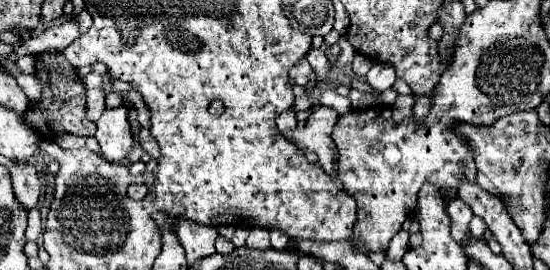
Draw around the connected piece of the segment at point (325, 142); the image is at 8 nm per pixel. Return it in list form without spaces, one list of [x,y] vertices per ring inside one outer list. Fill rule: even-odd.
[[[317,107],[307,119],[305,129],[285,131],[285,139],[295,143],[303,151],[315,151],[319,157],[319,165],[333,179],[337,177],[335,165],[335,143],[331,139],[333,125],[337,123],[337,111],[331,107]]]

